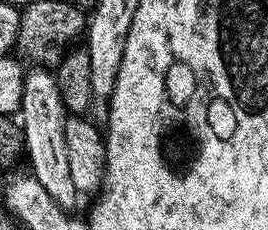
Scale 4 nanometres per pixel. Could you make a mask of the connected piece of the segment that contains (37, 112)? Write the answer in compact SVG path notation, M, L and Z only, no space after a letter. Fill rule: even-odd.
M46 68L34 69L38 70L29 69L25 73L23 82L22 102L18 114L19 119L22 118L22 144L26 146L31 175L38 178L42 188L60 206L72 210L80 199L80 193L72 181L70 158L66 151L65 122L68 111L63 104L55 75Z

